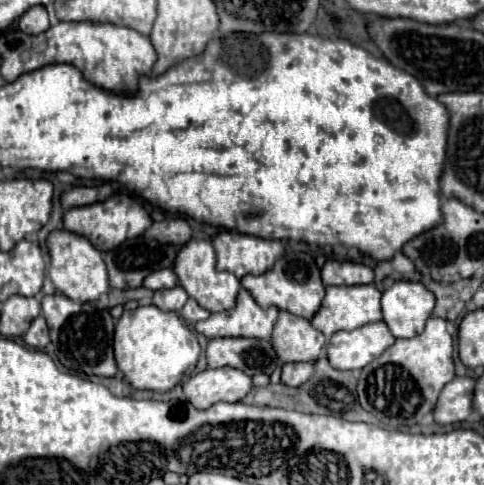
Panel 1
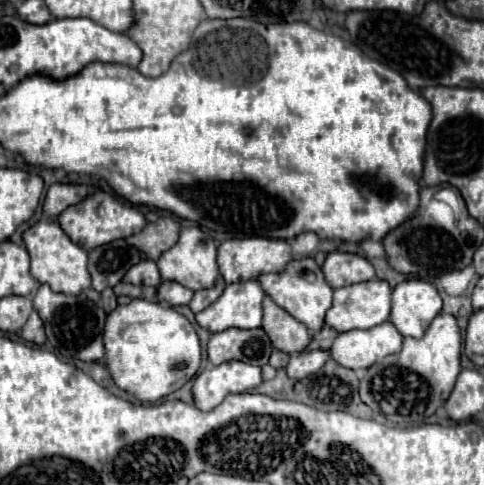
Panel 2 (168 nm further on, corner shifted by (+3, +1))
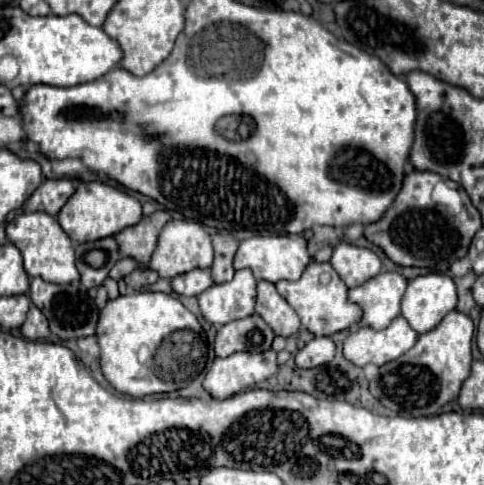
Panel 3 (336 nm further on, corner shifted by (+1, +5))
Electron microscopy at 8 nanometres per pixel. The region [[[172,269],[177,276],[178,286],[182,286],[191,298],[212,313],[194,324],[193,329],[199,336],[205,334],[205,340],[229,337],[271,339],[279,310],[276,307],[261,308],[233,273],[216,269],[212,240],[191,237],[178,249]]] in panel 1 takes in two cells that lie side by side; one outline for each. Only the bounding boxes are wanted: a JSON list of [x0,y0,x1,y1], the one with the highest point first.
[[173,237,240,312],[193,288,279,340]]

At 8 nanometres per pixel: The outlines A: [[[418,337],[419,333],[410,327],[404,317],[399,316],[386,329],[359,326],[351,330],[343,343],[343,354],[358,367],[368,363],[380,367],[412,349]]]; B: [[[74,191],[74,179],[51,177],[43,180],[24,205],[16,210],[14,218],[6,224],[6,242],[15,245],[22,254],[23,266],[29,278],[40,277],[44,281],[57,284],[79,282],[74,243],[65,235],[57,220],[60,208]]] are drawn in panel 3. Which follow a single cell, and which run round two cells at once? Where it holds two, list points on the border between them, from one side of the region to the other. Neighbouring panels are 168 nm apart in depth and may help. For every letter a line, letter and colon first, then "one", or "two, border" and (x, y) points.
A: one
B: two, border (17, 214), (39, 210), (47, 212), (56, 218)

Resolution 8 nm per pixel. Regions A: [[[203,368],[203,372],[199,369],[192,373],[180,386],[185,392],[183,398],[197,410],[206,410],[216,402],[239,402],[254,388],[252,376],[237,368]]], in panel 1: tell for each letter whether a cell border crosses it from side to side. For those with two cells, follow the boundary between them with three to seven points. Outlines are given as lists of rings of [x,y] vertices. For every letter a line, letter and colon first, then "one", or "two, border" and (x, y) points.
A: one

